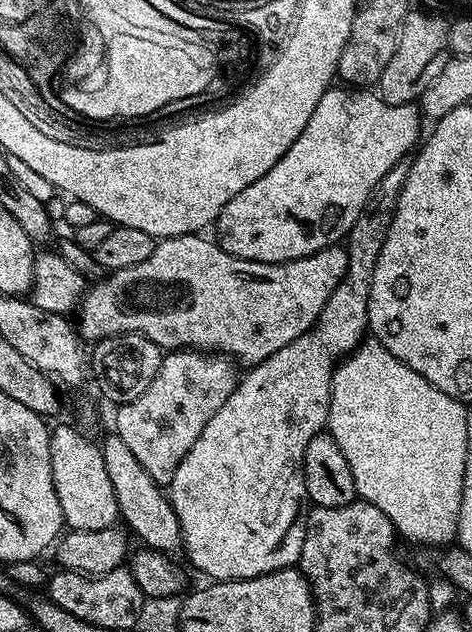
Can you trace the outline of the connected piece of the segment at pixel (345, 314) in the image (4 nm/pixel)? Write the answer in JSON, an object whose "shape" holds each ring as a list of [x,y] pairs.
{"shape":[[[408,160],[400,161],[379,183],[375,183],[369,201],[363,207],[359,219],[351,227],[344,242],[347,251],[347,275],[331,293],[331,299],[321,312],[321,318],[299,339],[287,343],[275,355],[252,366],[249,373],[240,378],[235,391],[211,415],[211,423],[203,427],[195,447],[187,451],[183,463],[167,486],[169,502],[181,524],[183,553],[201,573],[213,581],[242,581],[259,575],[274,573],[280,569],[296,566],[301,559],[303,539],[307,524],[307,498],[305,496],[305,452],[307,443],[326,428],[329,419],[329,404],[333,390],[333,371],[339,362],[348,357],[362,341],[366,340],[369,328],[369,296],[371,279],[375,275],[375,263],[391,219],[395,219],[395,207],[403,191],[403,183],[409,174]]]}

